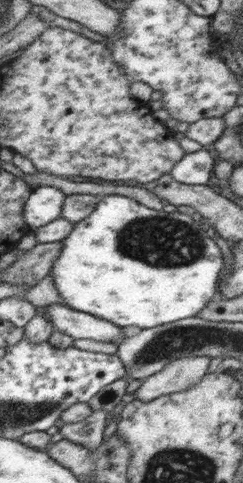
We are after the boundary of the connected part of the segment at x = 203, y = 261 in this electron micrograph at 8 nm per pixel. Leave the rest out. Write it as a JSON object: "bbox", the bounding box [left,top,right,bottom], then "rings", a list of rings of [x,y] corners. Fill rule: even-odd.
{"bbox":[50,194,224,329],"rings":[[[117,194],[101,196],[101,200],[97,203],[94,211],[85,219],[82,219],[82,221],[76,223],[72,232],[63,239],[64,246],[62,246],[62,250],[60,250],[60,254],[54,260],[52,270],[50,270],[52,281],[54,281],[56,289],[58,289],[61,299],[64,299],[64,303],[69,308],[104,319],[124,329],[130,326],[138,327],[138,329],[150,329],[159,325],[177,322],[184,318],[194,317],[200,310],[206,307],[210,300],[216,299],[221,271],[224,268],[224,258],[222,258],[221,249],[206,234],[206,230],[206,223],[194,221],[191,213],[166,213],[164,210],[154,211],[154,209],[148,209],[148,207],[141,205],[130,197]]]}

